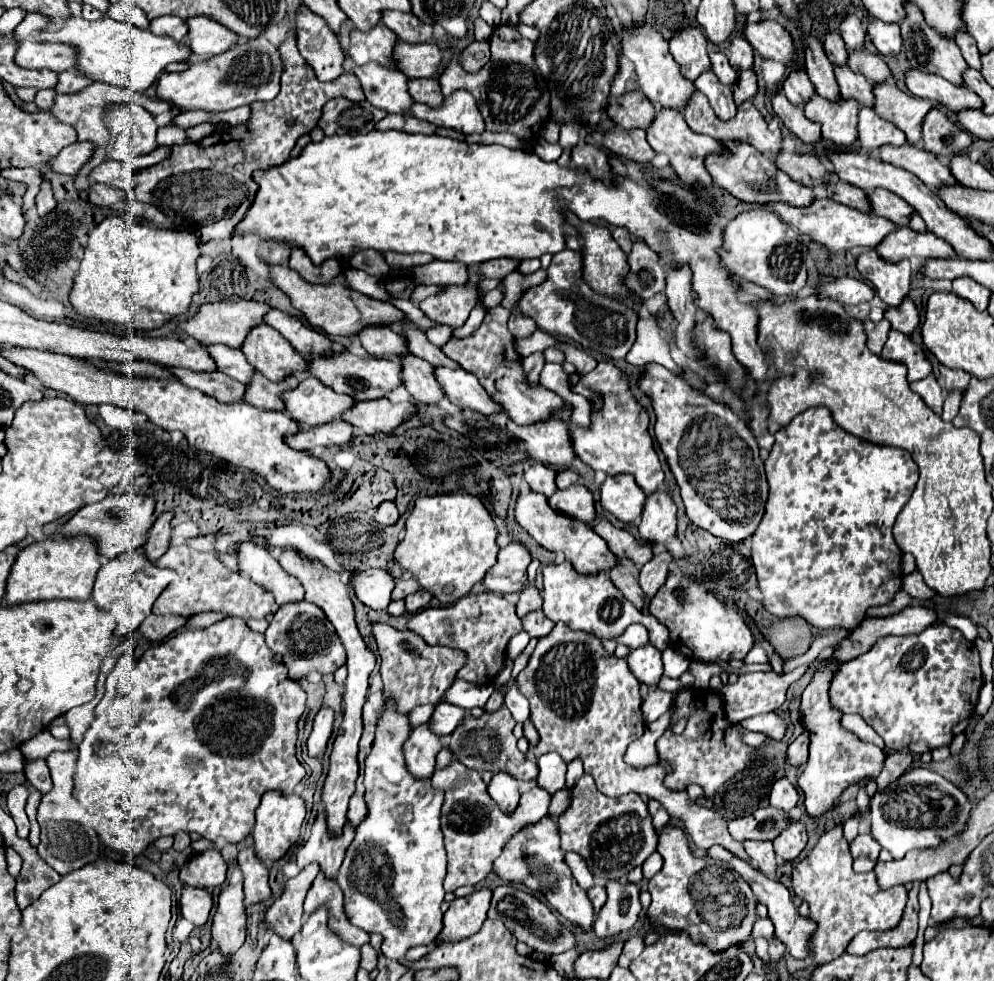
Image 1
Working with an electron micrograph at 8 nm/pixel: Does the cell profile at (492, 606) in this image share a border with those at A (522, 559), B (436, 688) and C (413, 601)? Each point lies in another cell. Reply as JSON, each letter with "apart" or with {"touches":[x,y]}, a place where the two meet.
{"A":{"touches":[497,593]},"B":{"touches":[441,645]},"C":{"touches":[418,611]}}

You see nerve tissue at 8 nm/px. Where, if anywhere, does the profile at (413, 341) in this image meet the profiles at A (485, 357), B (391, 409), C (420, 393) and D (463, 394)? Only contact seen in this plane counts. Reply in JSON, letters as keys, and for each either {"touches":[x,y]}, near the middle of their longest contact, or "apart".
{"A":{"touches":[449,357]},"B":"apart","C":{"touches":[422,358]},"D":{"touches":[446,366]}}

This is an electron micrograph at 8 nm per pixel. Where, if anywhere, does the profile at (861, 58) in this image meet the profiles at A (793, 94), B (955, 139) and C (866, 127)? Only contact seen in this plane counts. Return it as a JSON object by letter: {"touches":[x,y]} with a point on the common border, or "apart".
{"A":"apart","B":"apart","C":"apart"}

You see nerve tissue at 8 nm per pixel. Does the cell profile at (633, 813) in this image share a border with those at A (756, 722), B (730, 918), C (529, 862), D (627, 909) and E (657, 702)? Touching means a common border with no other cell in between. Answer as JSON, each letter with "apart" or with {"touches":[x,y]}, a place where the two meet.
{"A":"apart","B":{"touches":[657,840]},"C":{"touches":[560,838]},"D":{"touches":[613,879]},"E":"apart"}

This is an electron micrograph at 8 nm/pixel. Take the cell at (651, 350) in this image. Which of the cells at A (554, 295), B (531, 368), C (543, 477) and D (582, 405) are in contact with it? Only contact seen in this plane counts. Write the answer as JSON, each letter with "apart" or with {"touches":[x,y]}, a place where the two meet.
{"A":{"touches":[636,334]},"B":"apart","C":"apart","D":"apart"}

